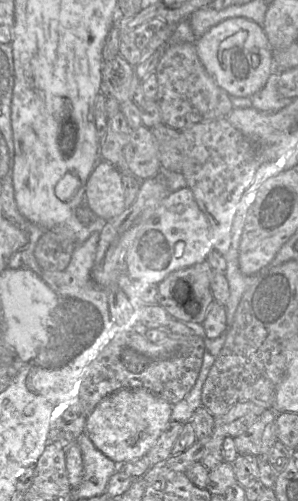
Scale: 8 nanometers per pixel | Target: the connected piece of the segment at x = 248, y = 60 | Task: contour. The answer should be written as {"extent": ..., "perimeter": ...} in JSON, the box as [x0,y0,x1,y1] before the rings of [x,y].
{"extent":[195,19,272,97],"perimeter":[[[226,19],[196,39],[195,46],[208,74],[231,97],[251,97],[265,86],[272,73],[272,46],[263,28],[250,19]]]}

